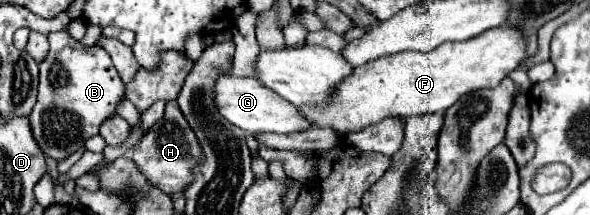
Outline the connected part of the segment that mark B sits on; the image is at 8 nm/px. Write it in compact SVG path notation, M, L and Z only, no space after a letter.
M68 27L50 33L50 51L40 63L38 101L30 113L30 125L46 157L66 159L84 147L84 141L98 133L100 125L114 117L126 95L126 83L118 77L110 55L94 45L86 47L70 37Z

